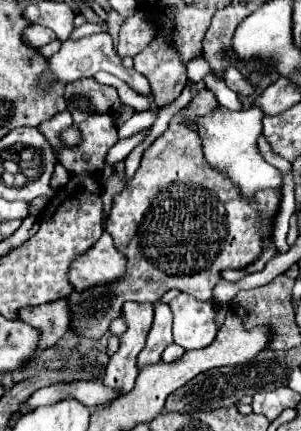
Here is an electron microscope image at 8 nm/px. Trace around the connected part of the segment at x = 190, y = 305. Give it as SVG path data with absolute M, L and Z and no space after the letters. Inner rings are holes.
M181 292L171 300L175 344L185 350L199 350L215 340L217 326L211 302L199 302Z

